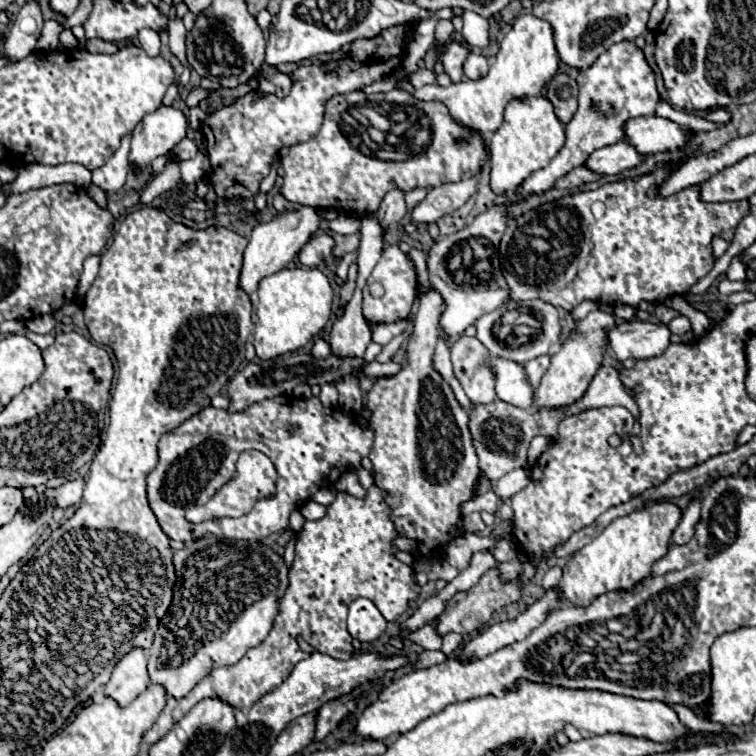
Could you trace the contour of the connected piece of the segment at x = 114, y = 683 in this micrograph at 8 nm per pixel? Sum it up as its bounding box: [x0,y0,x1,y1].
[106,648,150,706]

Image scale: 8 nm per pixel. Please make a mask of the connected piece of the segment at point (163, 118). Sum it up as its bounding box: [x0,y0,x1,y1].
[130,106,188,168]

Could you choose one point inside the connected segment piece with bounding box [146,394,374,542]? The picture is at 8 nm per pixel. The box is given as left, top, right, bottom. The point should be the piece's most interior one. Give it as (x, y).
(310, 445)

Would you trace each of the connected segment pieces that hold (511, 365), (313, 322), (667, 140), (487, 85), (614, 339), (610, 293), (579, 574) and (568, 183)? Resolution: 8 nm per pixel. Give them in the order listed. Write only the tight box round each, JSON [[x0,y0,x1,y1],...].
[[490,358,534,408],[254,268,332,360],[624,116,688,154],[398,14,560,132],[608,322,670,360],[500,162,750,312],[558,500,682,606],[556,166,600,188]]

